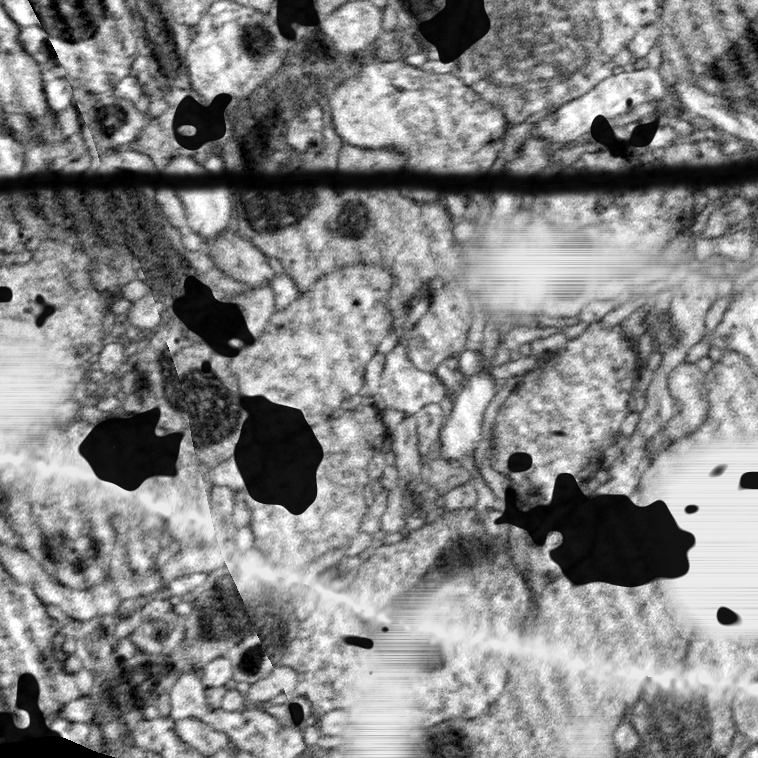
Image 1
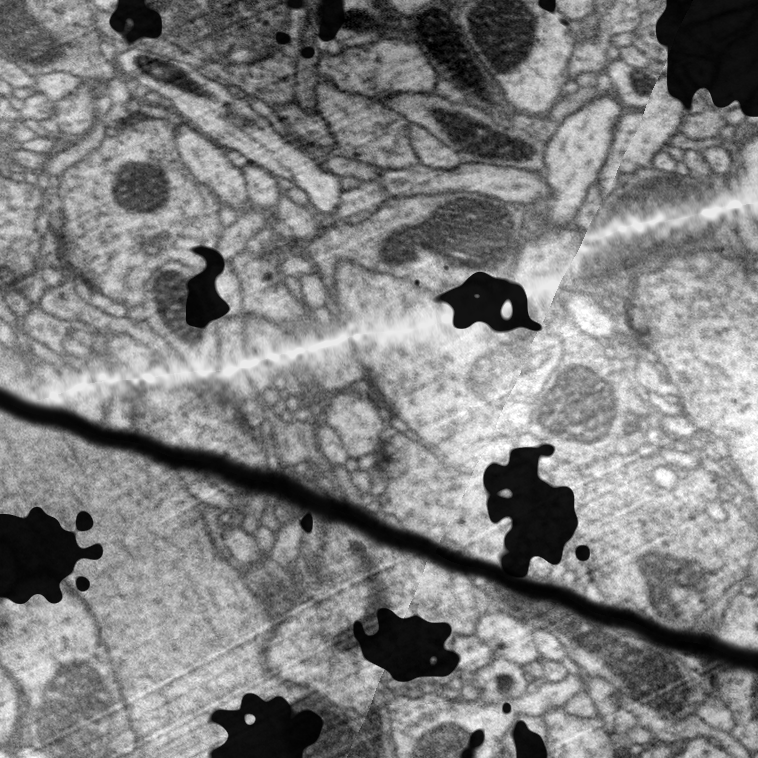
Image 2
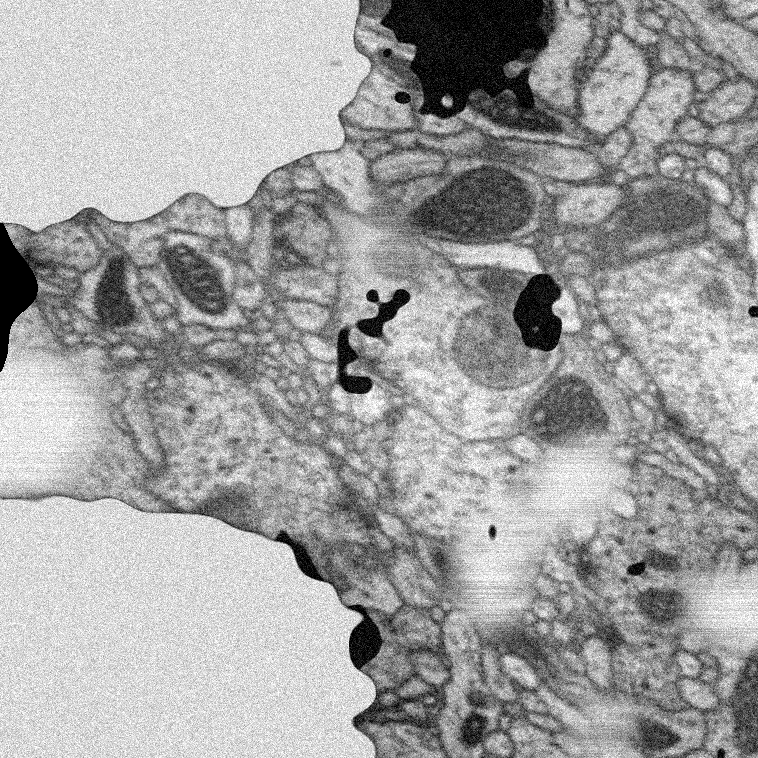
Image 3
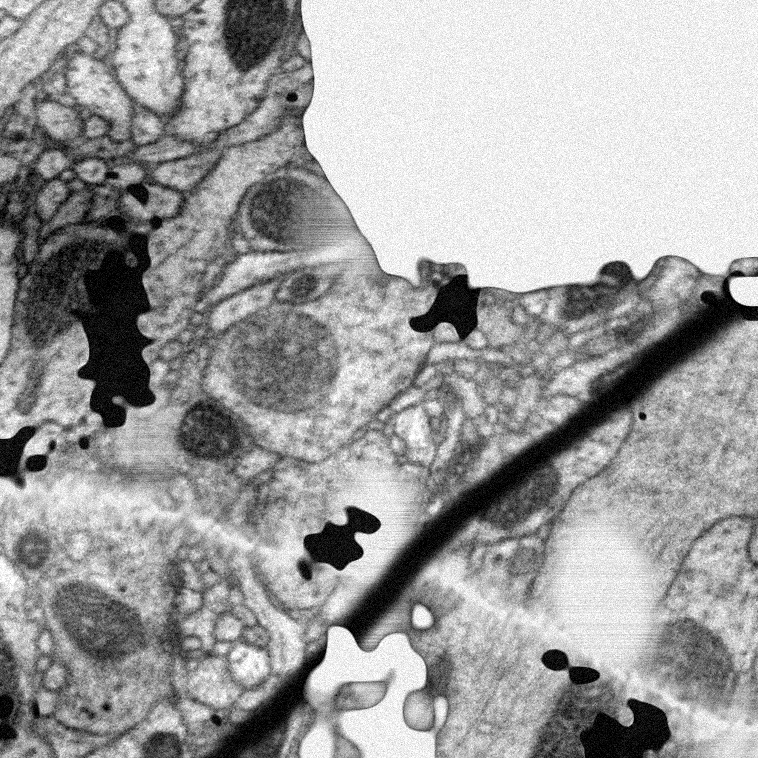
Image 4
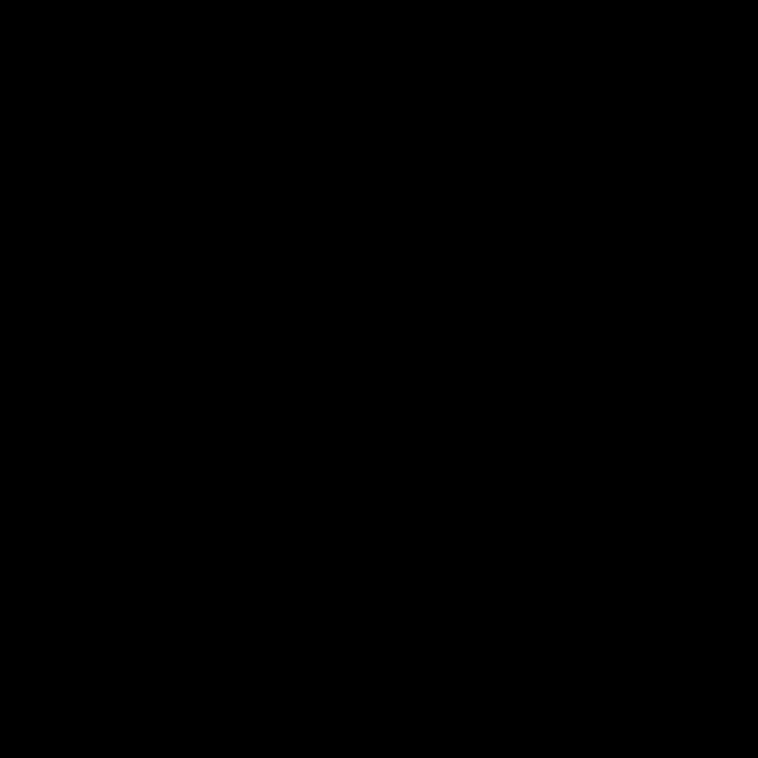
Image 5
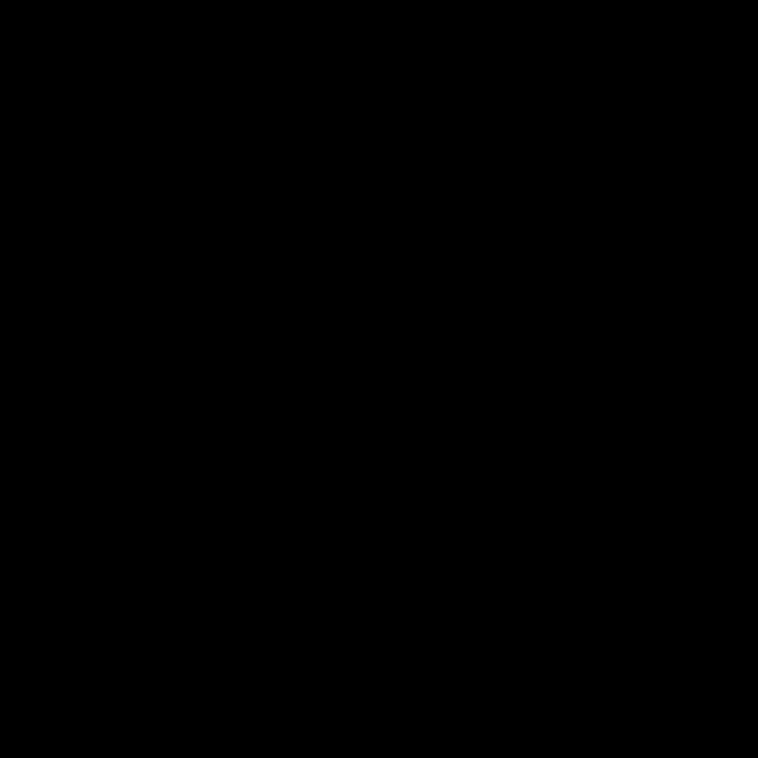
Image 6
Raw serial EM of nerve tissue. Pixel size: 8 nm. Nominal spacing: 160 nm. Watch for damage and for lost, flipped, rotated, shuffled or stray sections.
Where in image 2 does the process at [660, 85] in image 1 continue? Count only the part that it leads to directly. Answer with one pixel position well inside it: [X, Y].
[202, 103]

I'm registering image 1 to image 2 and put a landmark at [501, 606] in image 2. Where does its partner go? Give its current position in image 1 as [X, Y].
[277, 656]

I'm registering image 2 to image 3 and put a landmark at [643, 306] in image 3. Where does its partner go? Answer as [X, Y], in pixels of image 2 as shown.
[654, 297]

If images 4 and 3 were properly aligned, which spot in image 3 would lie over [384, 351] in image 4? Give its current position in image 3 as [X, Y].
[393, 335]

